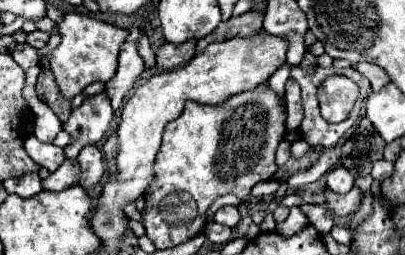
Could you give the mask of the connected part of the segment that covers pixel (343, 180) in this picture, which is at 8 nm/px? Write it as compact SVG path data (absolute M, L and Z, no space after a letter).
M336 167L326 175L326 185L334 193L346 193L346 191L350 191L354 187L354 177L350 177L348 169Z

